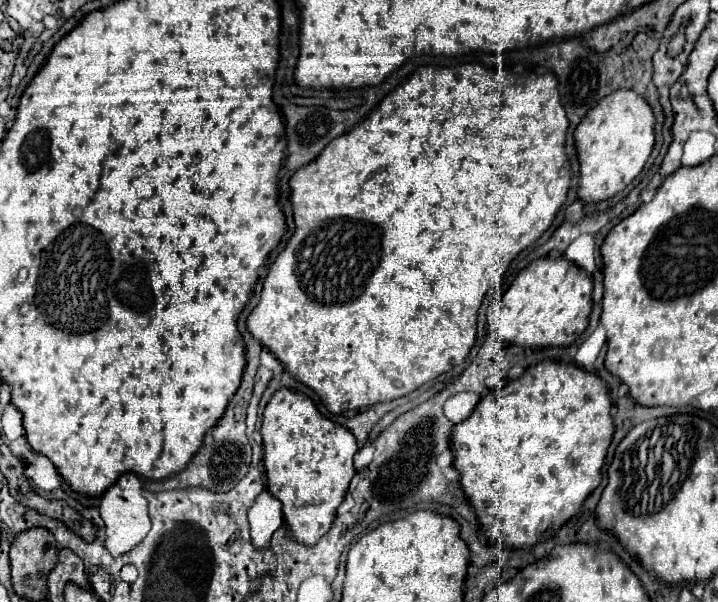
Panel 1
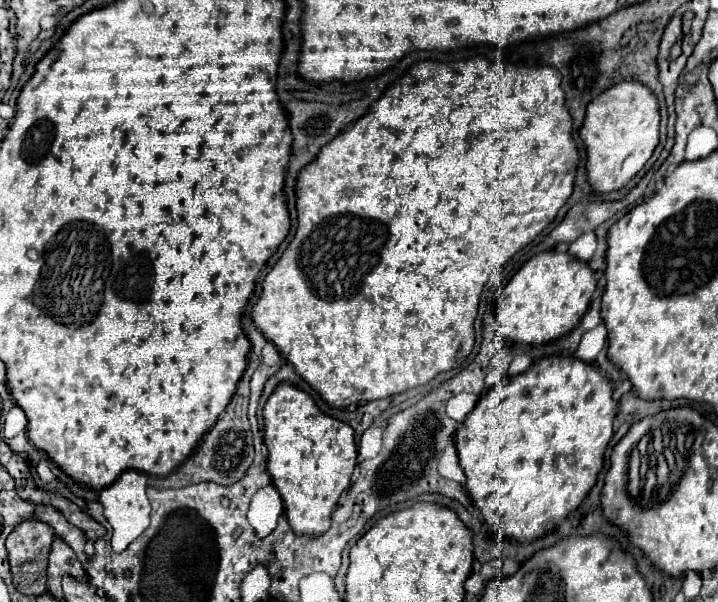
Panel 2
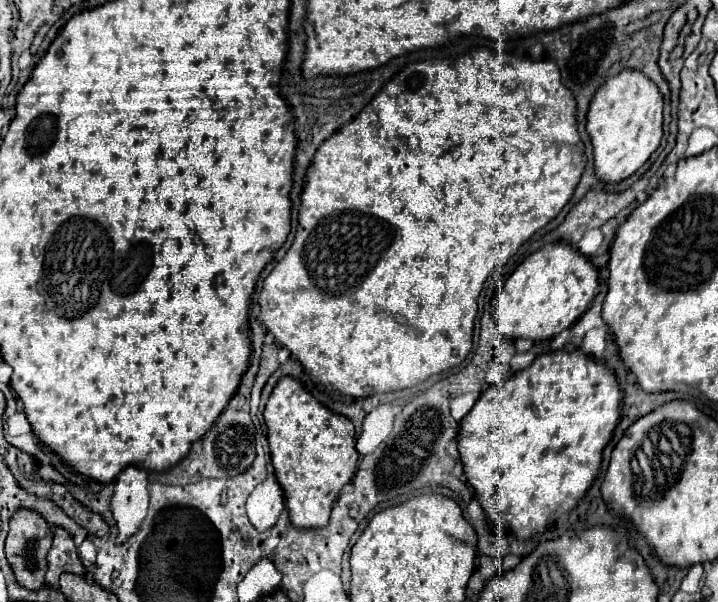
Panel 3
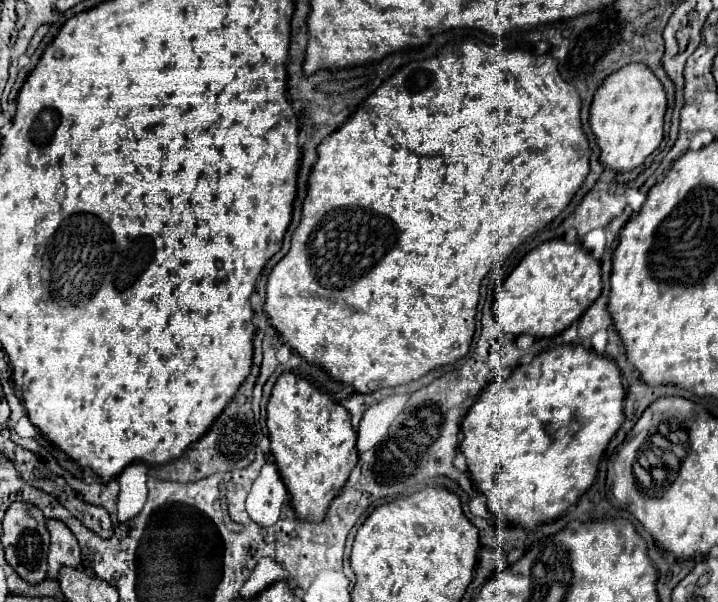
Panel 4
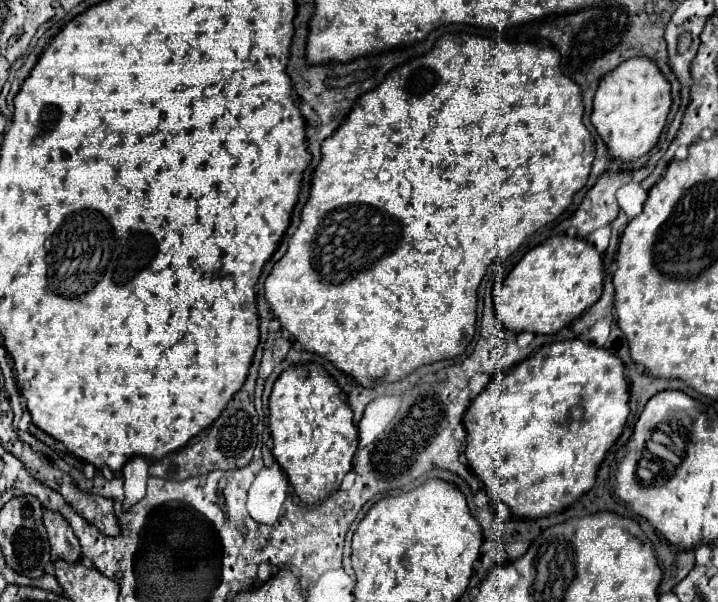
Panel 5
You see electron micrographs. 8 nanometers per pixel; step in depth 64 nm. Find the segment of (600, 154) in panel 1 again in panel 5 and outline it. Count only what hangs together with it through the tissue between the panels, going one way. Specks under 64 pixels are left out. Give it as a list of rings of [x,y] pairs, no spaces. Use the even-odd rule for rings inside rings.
[[[638,56],[626,60],[600,80],[594,96],[592,124],[596,126],[600,138],[606,142],[610,156],[626,162],[646,154],[658,142],[670,108],[670,82],[664,78],[656,60],[648,56]]]

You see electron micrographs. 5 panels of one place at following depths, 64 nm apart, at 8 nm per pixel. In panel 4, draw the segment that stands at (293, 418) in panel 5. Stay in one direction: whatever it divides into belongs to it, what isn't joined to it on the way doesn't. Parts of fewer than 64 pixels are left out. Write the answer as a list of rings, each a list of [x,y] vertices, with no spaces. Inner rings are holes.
[[[282,372],[278,376],[266,410],[270,450],[292,496],[296,514],[308,520],[322,520],[330,500],[342,490],[358,460],[350,412],[328,392],[324,394],[312,380],[296,372]]]

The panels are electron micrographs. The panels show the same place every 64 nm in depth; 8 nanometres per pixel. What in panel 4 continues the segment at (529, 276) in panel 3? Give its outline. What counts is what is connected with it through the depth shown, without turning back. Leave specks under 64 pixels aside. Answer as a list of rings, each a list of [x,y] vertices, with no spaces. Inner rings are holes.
[[[554,238],[530,250],[512,270],[508,280],[497,287],[492,314],[506,334],[530,334],[536,338],[560,334],[578,320],[600,296],[600,262],[580,242],[570,244]]]

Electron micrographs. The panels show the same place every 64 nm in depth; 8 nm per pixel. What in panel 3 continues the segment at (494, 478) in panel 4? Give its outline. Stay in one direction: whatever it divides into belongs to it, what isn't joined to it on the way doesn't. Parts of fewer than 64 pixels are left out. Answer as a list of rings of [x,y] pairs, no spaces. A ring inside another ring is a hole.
[[[556,350],[556,352],[548,352],[538,356],[528,368],[514,372],[506,382],[502,384],[492,384],[486,392],[482,392],[482,396],[476,400],[474,408],[462,418],[460,422],[460,434],[458,434],[458,450],[460,450],[460,460],[464,464],[464,474],[466,474],[466,482],[474,488],[478,502],[482,504],[486,518],[489,522],[494,522],[500,528],[508,529],[510,532],[522,540],[542,532],[550,520],[554,520],[556,516],[570,512],[572,508],[576,508],[578,500],[586,494],[586,490],[592,486],[592,480],[596,478],[596,472],[600,468],[602,462],[602,450],[604,446],[610,442],[614,428],[620,422],[620,402],[622,402],[622,390],[620,384],[616,380],[614,370],[604,364],[602,360],[596,360],[588,354],[584,354],[582,350]]]

